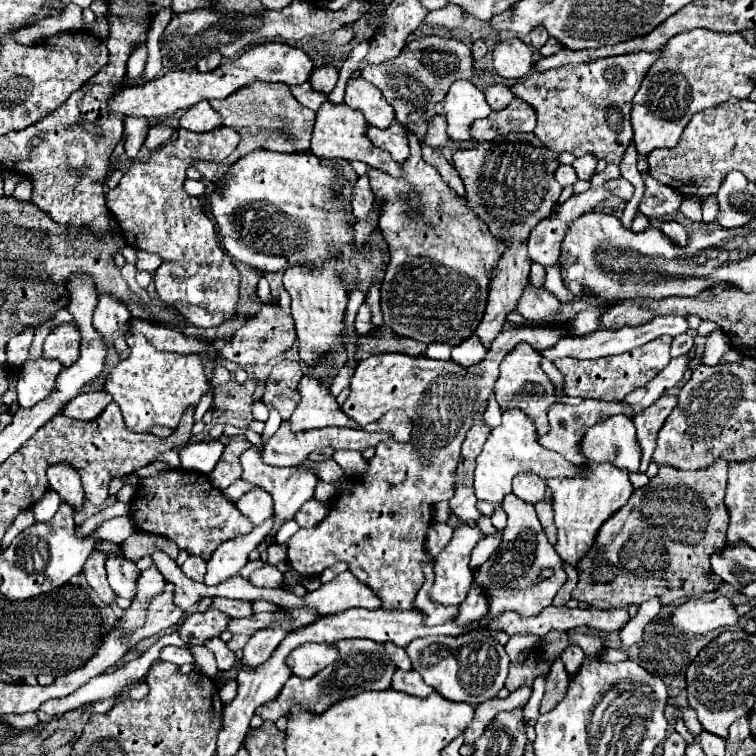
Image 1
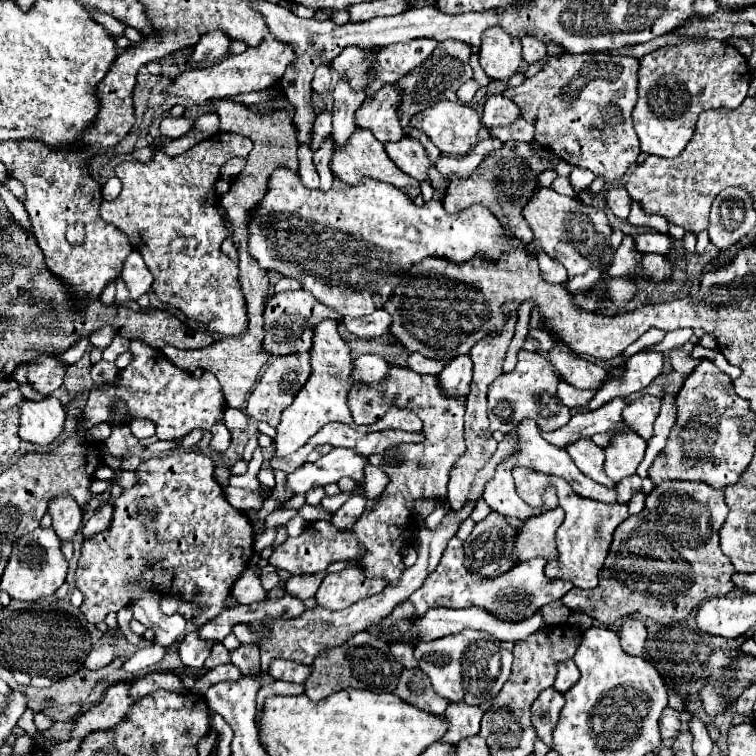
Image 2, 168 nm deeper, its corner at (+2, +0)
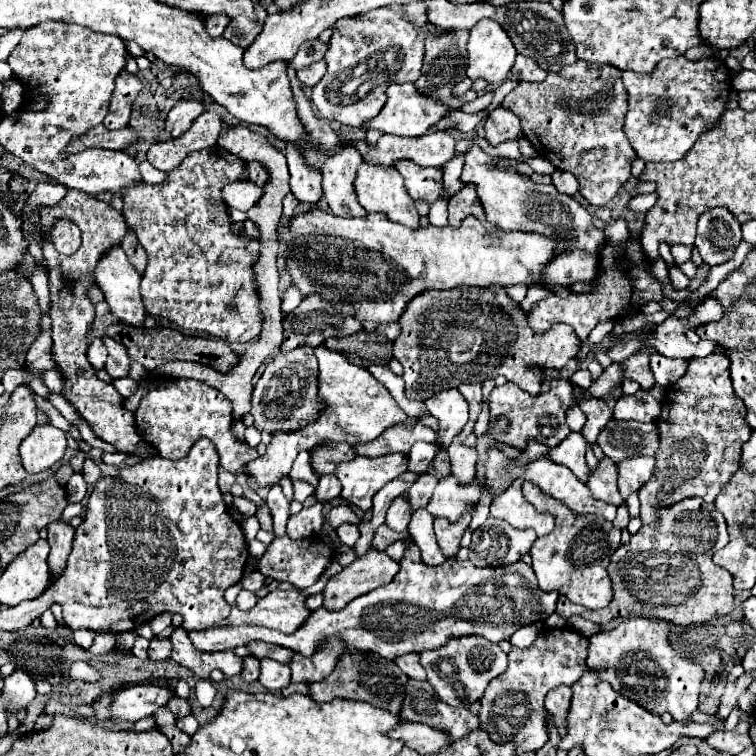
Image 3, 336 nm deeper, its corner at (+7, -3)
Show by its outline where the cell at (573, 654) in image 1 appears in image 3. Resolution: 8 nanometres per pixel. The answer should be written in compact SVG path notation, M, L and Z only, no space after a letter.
M556 687L546 695L546 711L552 713L552 721L556 721L558 733L564 737L564 717L568 715L572 689L570 687Z

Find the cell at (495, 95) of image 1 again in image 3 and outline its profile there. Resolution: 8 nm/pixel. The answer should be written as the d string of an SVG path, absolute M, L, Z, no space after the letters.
M498 107L496 111L492 111L488 115L484 131L486 131L486 141L490 145L494 145L494 147L504 143L504 141L512 141L512 139L522 139L524 137L524 133L520 129L520 119L514 113L502 109L502 107Z

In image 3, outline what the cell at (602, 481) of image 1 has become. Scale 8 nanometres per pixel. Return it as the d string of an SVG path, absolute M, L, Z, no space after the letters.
M524 481L522 489L524 497L532 505L542 507L556 517L554 531L550 535L538 537L530 549L532 569L538 577L538 587L542 591L556 591L568 597L572 603L584 605L594 611L604 609L612 601L612 581L606 567L612 553L620 547L620 529L614 529L614 525L600 515L572 517L572 511L568 511L560 501L544 497L542 491L530 481Z

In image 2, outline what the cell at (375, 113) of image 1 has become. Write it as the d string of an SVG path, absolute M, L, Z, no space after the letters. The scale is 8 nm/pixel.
M383 86L373 98L365 98L357 110L357 126L369 128L381 142L399 140L403 132L397 118L397 94L393 86Z

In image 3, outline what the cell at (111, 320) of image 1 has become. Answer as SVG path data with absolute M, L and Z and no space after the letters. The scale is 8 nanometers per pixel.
M94 339L88 347L88 361L92 363L94 369L104 369L104 363L106 363L106 347L102 343L102 339Z

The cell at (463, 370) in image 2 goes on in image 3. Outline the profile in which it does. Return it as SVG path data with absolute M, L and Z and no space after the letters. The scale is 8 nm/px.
M446 389L424 403L428 413L438 419L438 445L448 449L456 433L460 433L468 421L468 403L458 389Z

